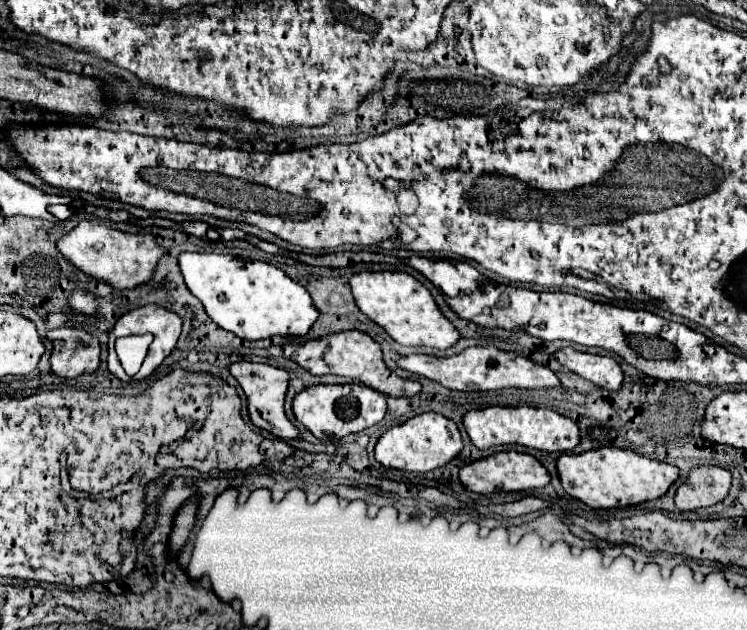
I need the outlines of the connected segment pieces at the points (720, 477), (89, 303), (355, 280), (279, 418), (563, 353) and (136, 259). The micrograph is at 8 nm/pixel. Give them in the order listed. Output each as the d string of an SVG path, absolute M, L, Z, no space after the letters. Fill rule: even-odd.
M693 466L687 480L675 492L675 506L679 510L697 510L721 502L731 488L731 472L719 466Z
M75 290L71 296L69 296L69 306L77 312L83 312L83 314L95 314L95 308L97 308L97 300L87 294L87 292L81 292L81 290Z
M363 270L349 278L351 292L357 308L379 324L395 342L403 346L431 346L445 350L459 340L459 332L455 326L441 314L431 292L405 272L389 272L389 270Z
M235 362L235 364L231 364L229 370L247 396L249 418L257 428L267 430L281 440L291 440L291 438L299 436L299 430L287 420L285 410L283 410L285 392L287 392L287 384L289 384L289 374L285 370L269 366L269 364L257 364L257 362Z
M571 346L555 352L555 358L561 366L571 370L573 374L593 382L605 390L619 390L623 382L623 372L619 364L609 356L597 356L589 352L579 352Z
M81 220L69 234L57 240L57 250L63 254L67 262L71 262L77 270L87 274L89 278L109 284L113 288L135 288L147 282L163 256L163 248L159 248L151 234L129 234L103 224L95 224L91 220Z

